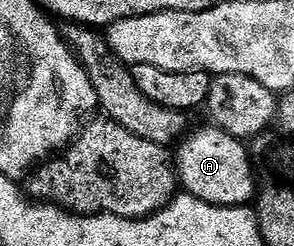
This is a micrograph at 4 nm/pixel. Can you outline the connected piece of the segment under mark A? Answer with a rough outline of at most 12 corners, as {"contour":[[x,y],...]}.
{"contour":[[219,126],[175,147],[183,193],[248,206],[258,190],[249,147]]}

